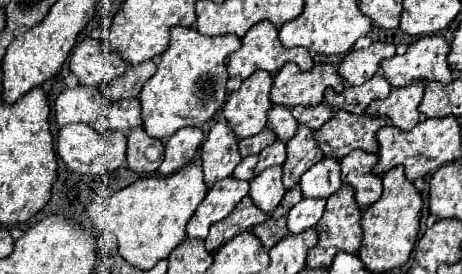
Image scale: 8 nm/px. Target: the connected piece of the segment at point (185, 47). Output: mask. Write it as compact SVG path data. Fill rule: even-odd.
M172 27L168 49L162 53L158 71L144 83L140 93L144 131L156 139L168 139L186 125L202 127L226 103L226 59L242 41L236 35L204 37L196 27Z

